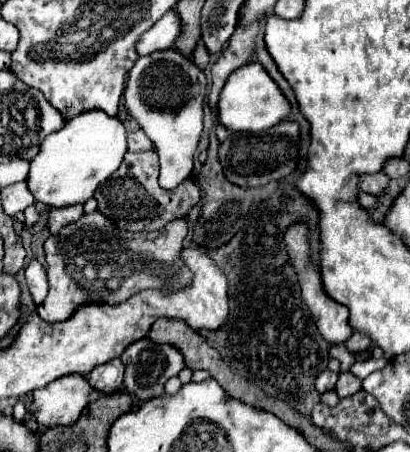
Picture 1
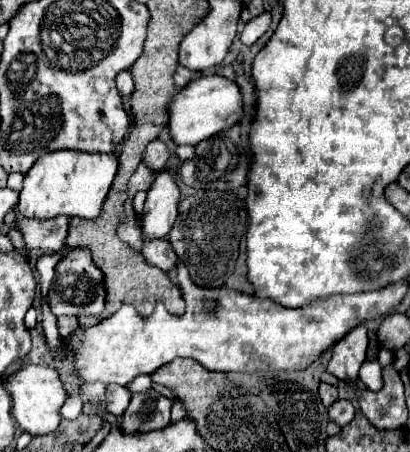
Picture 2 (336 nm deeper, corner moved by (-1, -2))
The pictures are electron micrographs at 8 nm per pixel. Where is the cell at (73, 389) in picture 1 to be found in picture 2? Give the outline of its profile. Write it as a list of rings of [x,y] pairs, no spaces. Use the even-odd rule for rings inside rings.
[[[23,365],[11,377],[7,377],[5,387],[11,395],[11,415],[19,423],[19,427],[31,435],[45,435],[55,431],[59,425],[59,409],[67,399],[67,391],[55,369],[47,365]]]

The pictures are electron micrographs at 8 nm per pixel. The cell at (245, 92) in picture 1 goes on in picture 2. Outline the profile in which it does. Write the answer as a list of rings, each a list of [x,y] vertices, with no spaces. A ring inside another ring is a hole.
[[[201,75],[189,81],[169,103],[169,135],[175,145],[195,145],[231,125],[235,125],[243,113],[241,107],[241,91],[239,87],[219,75]]]

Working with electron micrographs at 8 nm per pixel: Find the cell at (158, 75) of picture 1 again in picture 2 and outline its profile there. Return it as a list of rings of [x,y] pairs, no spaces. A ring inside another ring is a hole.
[[[159,173],[151,189],[147,191],[147,201],[143,207],[141,233],[143,239],[167,239],[179,203],[179,187],[169,173]]]

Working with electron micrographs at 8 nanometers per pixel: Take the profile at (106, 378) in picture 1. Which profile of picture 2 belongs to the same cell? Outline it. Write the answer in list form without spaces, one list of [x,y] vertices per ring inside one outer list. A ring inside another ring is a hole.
[[[109,385],[107,393],[105,393],[105,401],[107,401],[107,411],[115,417],[121,417],[125,413],[125,409],[129,407],[131,393],[127,391],[127,387]]]

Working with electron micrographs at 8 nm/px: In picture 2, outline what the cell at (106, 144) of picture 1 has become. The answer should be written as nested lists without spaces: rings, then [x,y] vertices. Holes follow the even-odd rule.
[[[55,151],[43,155],[27,171],[23,189],[19,193],[17,209],[25,217],[53,219],[57,215],[95,219],[109,193],[109,187],[117,173],[117,157],[111,155],[87,155],[79,151]]]

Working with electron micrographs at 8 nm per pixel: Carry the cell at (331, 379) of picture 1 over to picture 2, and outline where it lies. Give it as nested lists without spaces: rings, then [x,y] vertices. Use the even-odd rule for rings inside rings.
[[[321,383],[321,385],[319,385],[319,397],[321,397],[321,403],[323,403],[325,407],[333,405],[333,403],[337,401],[337,387],[327,385],[327,383]]]

